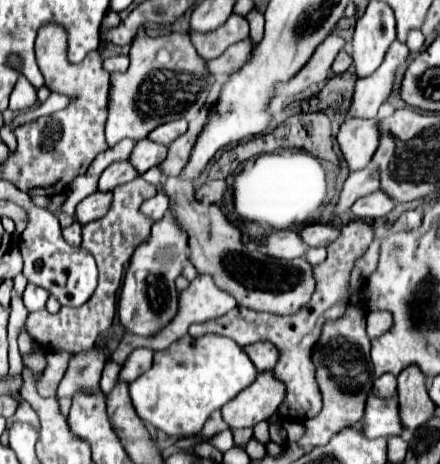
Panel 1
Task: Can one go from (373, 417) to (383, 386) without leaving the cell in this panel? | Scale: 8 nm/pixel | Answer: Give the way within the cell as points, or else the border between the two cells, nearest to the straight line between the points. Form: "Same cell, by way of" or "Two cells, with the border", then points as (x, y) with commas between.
Two cells, with the border (372, 393), (376, 395), (376, 397), (379, 397), (380, 399), (391, 399), (392, 397), (397, 396)

